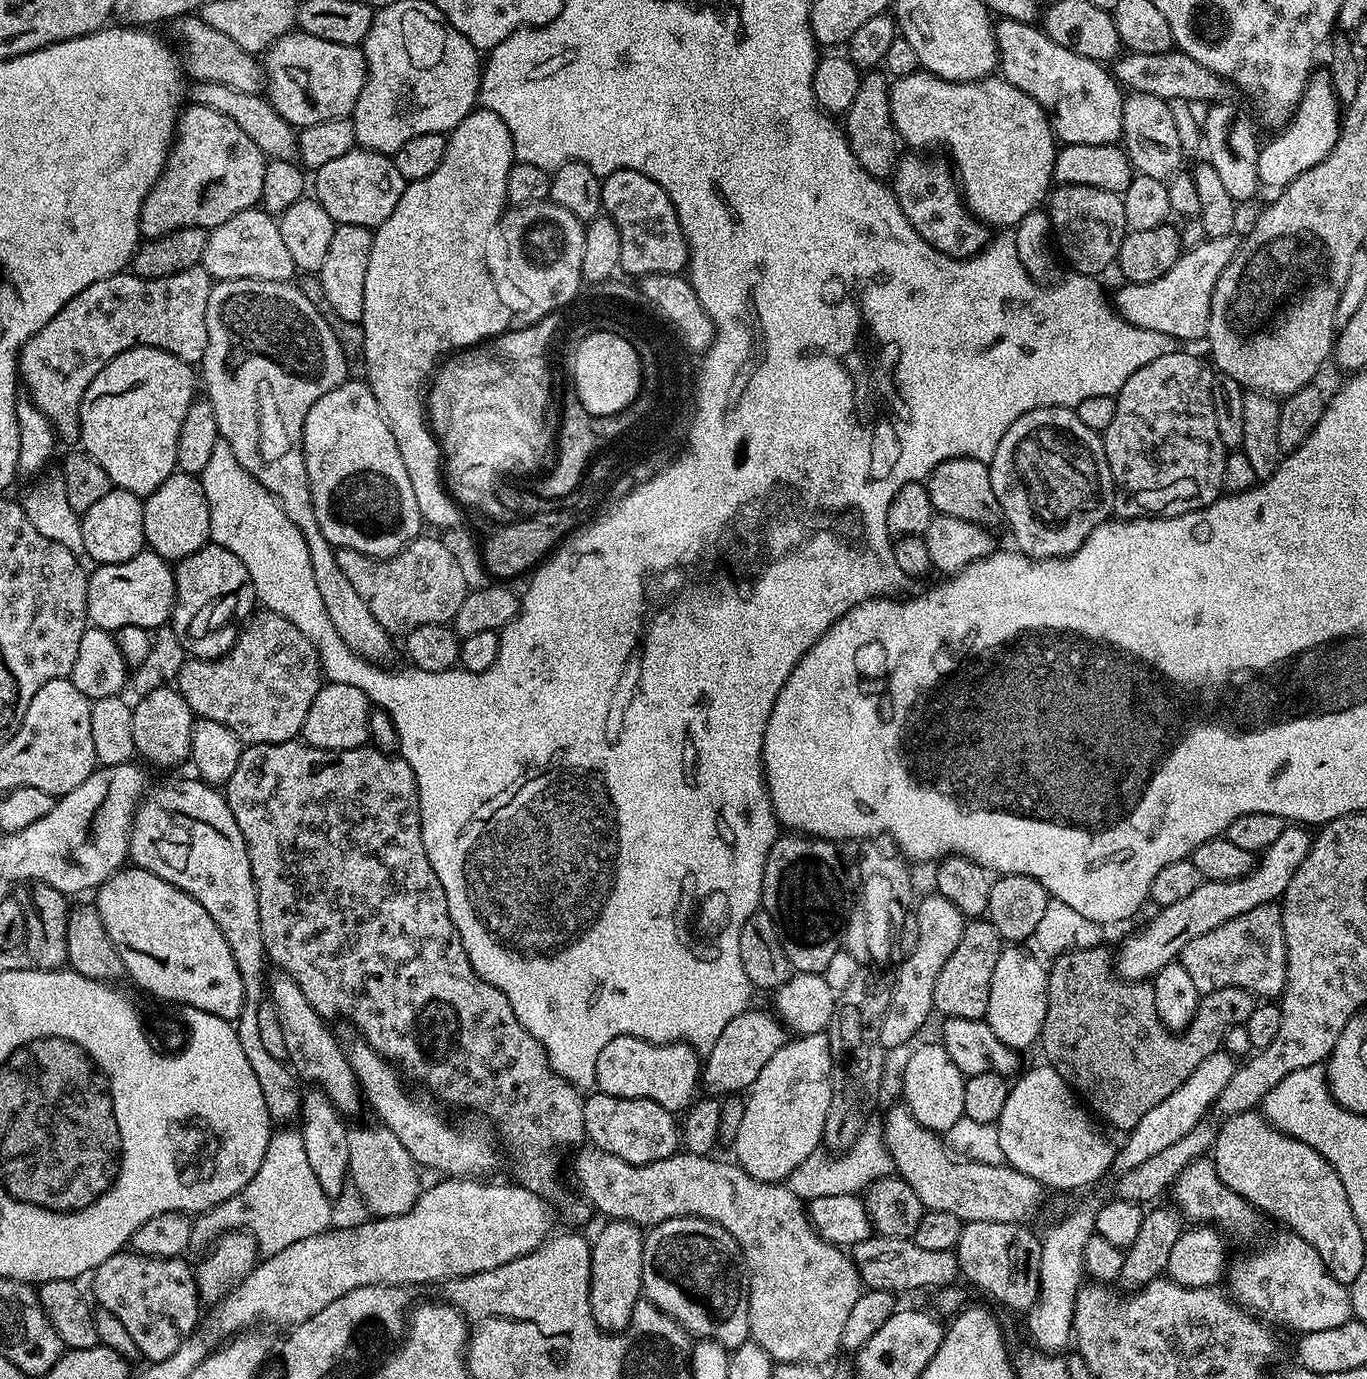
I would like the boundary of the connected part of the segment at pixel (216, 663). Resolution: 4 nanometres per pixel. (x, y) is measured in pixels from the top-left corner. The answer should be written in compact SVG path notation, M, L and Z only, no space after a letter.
M260 610L237 635L227 654L217 660L185 659L174 684L199 719L230 726L247 746L297 739L304 731L306 714L310 714L310 702L322 686L320 676L320 655L310 638L294 622Z

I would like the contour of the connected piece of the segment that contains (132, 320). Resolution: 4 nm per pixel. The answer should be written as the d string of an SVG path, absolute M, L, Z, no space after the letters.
M197 266L190 270L182 270L173 276L147 280L141 276L132 275L125 270L111 276L102 278L102 282L94 282L86 286L42 330L35 332L20 348L20 362L18 365L18 380L26 391L27 399L52 424L57 437L68 444L75 445L80 439L80 403L86 394L86 386L106 370L106 366L118 354L122 354L131 348L150 346L161 348L178 358L182 358L193 366L199 365L206 354L208 339L206 338L206 304L210 298L210 290L213 286L213 278L203 266Z

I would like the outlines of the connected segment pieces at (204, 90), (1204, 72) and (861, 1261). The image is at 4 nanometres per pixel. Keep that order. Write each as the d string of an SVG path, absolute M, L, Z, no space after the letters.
M202 80L191 85L190 100L193 104L201 104L210 110L218 110L218 114L226 114L226 118L230 118L230 122L236 123L248 135L250 142L254 142L254 146L258 146L258 150L264 152L269 161L295 161L297 159L297 129L293 128L290 122L286 122L286 118L279 116L263 95L242 90L230 90L230 86Z
M1177 48L1158 54L1125 53L1113 63L1112 73L1117 83L1127 91L1152 94L1169 102L1196 100L1212 104L1229 101L1232 98L1231 94L1234 94L1231 81L1207 70L1206 66L1202 66Z
M873 1234L868 1240L863 1240L857 1244L851 1245L850 1255L852 1263L855 1264L860 1283L868 1290L886 1290L893 1294L900 1292L916 1292L919 1288L932 1288L939 1290L955 1285L961 1279L960 1266L955 1251L947 1252L946 1250L922 1250L912 1239L903 1240L902 1238L890 1238Z

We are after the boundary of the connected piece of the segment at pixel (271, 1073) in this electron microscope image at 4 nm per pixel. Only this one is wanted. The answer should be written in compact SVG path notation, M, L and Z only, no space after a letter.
M199 778L192 780L168 780L157 788L149 787L136 806L136 815L132 818L132 833L128 839L128 854L131 863L138 868L145 868L150 874L170 882L180 888L188 896L193 896L210 918L222 930L222 938L230 946L234 954L234 962L238 962L238 974L242 974L244 987L244 1005L240 1016L234 1021L238 1034L238 1042L242 1042L242 1050L250 1062L254 1075L258 1077L258 1086L262 1086L262 1098L266 1098L266 1110L270 1110L273 1121L292 1122L300 1116L302 1105L302 1088L294 1075L293 1069L285 1061L270 1058L262 1046L258 1031L258 1006L266 1000L266 957L262 942L262 926L258 918L258 898L256 883L250 870L248 847L242 838L242 830L238 830L238 822L230 810L228 800L219 787L205 784Z

